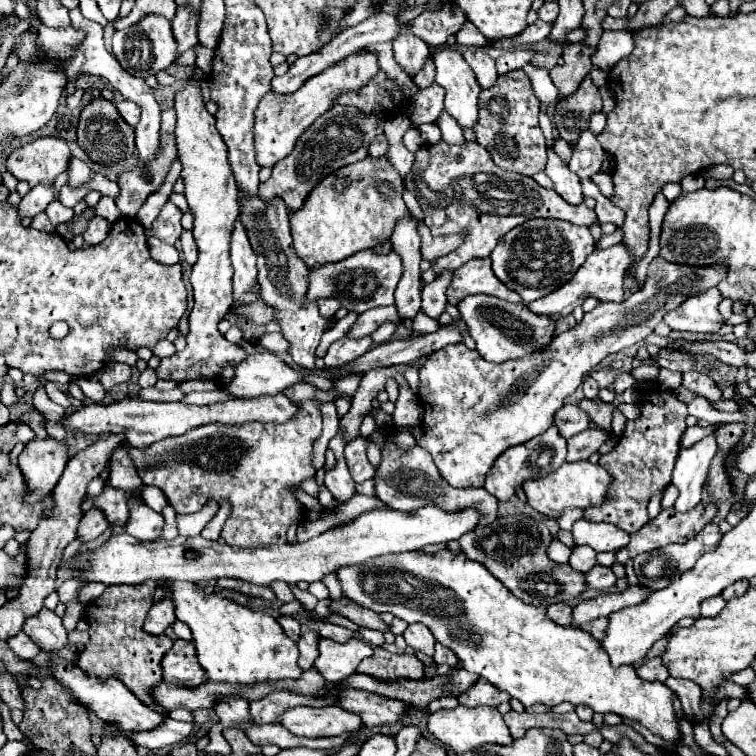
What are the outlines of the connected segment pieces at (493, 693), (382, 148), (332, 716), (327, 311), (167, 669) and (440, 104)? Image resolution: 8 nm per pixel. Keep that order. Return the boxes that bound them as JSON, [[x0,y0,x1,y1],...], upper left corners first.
[[458,679,510,707],[368,135,388,157],[278,705,362,737],[318,299,340,319],[162,639,206,687],[410,83,444,125]]

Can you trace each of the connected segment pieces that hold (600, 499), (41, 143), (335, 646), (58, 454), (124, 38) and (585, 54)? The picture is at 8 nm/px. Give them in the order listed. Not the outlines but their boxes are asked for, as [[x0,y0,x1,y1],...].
[[522,461,612,519],[6,137,70,187],[314,637,372,683],[18,437,68,503],[112,15,176,77],[550,43,596,97]]

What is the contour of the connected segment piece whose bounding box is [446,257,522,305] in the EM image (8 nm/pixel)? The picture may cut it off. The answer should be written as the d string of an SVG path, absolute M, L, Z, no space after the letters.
M470 259L470 263L464 263L452 273L452 283L446 289L446 297L452 305L456 305L464 295L474 293L486 293L500 297L510 303L522 303L522 297L516 291L510 291L504 287L490 269L490 259Z

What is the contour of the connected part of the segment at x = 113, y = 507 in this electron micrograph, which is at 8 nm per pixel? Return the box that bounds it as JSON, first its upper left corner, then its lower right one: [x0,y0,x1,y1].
[82,487,130,527]

